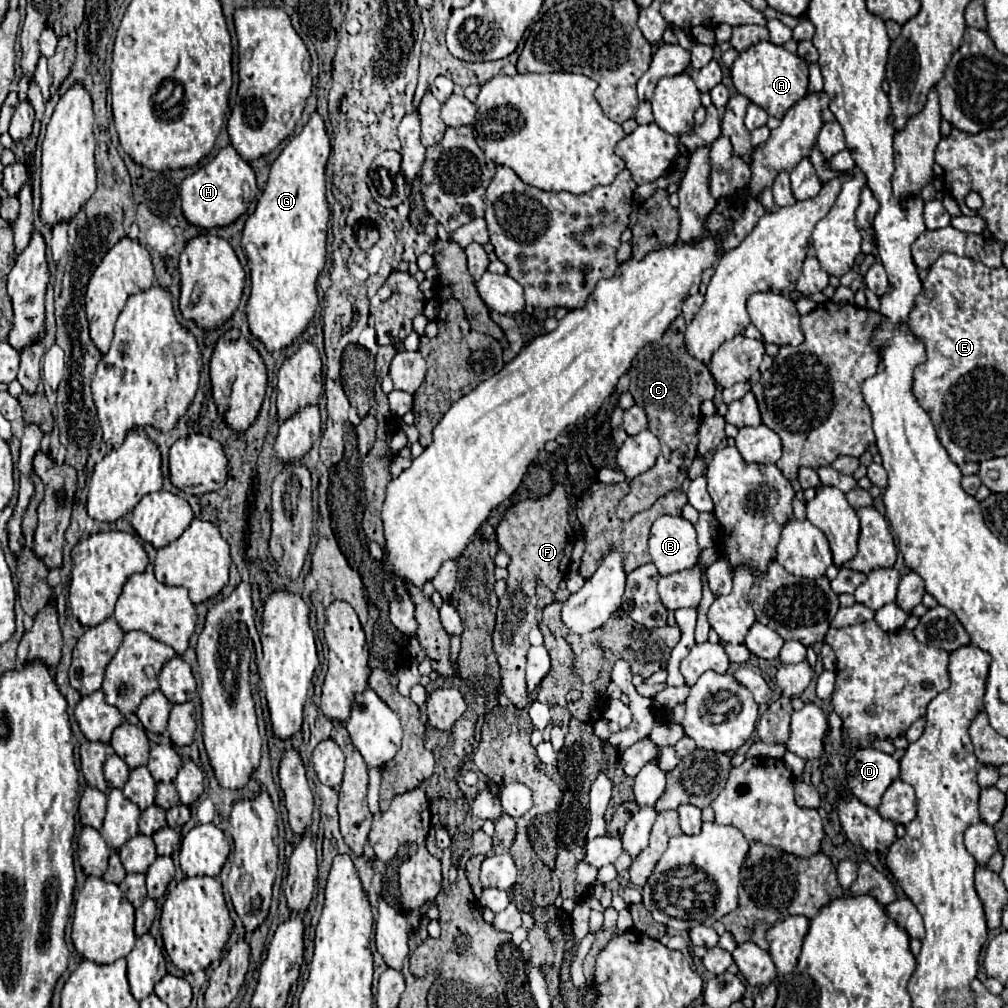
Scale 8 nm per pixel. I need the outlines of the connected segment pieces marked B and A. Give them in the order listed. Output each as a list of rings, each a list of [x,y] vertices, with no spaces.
[[[682,516],[656,518],[652,524],[648,550],[660,576],[694,566],[700,554],[696,544],[696,530]]]
[[[758,42],[738,56],[732,66],[732,82],[736,90],[750,102],[766,110],[774,118],[782,118],[790,106],[794,106],[808,92],[808,64],[782,46],[772,42]]]

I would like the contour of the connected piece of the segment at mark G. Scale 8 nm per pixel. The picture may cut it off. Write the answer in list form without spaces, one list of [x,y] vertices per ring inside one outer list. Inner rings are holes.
[[[314,112],[300,136],[294,136],[270,166],[268,184],[242,232],[242,248],[248,252],[252,280],[246,318],[252,336],[256,336],[268,352],[284,350],[298,340],[318,308],[316,280],[326,260],[330,220],[324,180],[328,154],[330,140],[322,118]]]

